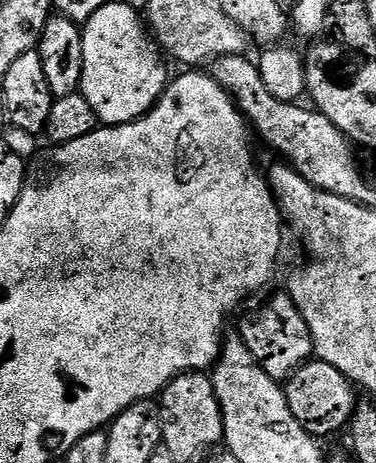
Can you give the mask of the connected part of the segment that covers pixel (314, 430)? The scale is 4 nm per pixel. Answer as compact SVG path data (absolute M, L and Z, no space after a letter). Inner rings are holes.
M316 359L298 367L289 380L284 382L283 388L287 407L291 407L291 415L295 415L295 419L299 419L306 431L318 439L329 437L340 429L342 432L353 418L359 400L358 390L353 382L345 378L343 371L331 367L331 363Z

